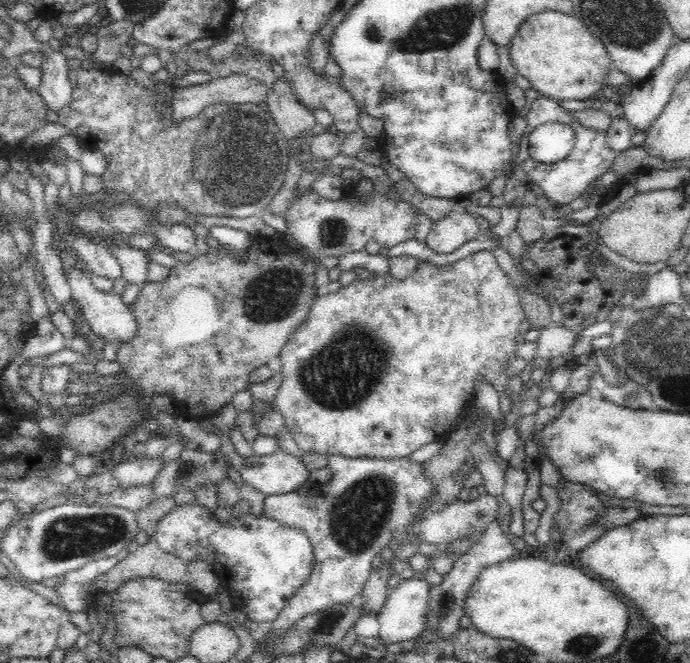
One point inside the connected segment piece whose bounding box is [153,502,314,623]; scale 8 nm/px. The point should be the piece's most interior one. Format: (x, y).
(263, 563)

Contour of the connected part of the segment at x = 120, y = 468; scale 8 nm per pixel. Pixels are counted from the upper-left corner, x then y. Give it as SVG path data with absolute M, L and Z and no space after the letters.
M162 457L146 459L135 458L133 461L126 459L110 462L112 477L116 479L118 487L130 488L147 485L162 468Z

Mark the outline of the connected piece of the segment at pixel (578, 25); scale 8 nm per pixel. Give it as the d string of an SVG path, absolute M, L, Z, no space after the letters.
M542 10L538 14L526 16L524 22L518 26L518 32L512 36L512 40L508 44L508 54L512 65L517 68L517 74L527 78L531 87L539 95L558 102L584 101L585 98L596 100L604 86L604 78L612 69L610 58L608 58L602 42L586 30L586 25L578 17L556 10Z

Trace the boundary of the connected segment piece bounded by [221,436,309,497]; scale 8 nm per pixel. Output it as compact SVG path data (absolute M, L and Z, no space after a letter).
M224 436L221 442L225 454L228 454L232 468L240 473L244 484L250 485L266 497L294 491L308 478L308 470L298 457L280 449L270 455L252 454L243 457L232 454L232 441Z

